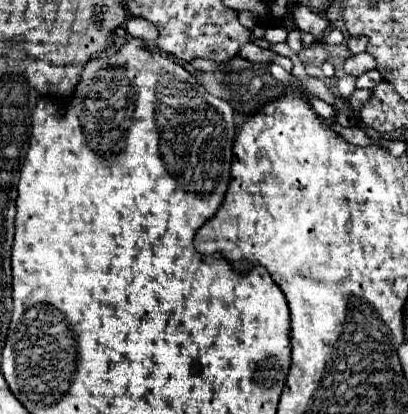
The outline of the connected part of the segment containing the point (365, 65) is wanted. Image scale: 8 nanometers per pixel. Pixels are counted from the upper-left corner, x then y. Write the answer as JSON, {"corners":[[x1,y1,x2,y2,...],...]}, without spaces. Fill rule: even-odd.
{"corners":[[359,53,359,55,349,57,349,59,345,61,343,69,345,69,347,75,355,75,355,77,359,77,359,75,363,75,363,73,375,69,375,59,373,59,371,55,367,55,367,53]]}

